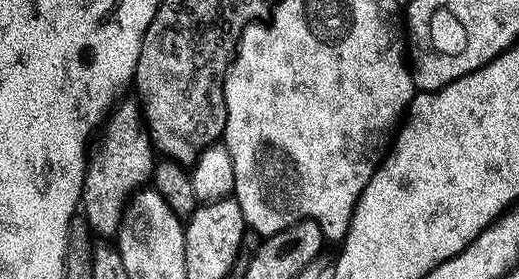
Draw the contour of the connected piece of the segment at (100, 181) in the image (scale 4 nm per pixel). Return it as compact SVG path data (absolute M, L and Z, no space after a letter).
M123 97L97 131L96 141L88 154L86 179L82 185L80 210L99 239L110 240L117 235L130 195L143 189L153 179L155 165L156 151L146 130L141 105L133 97Z

